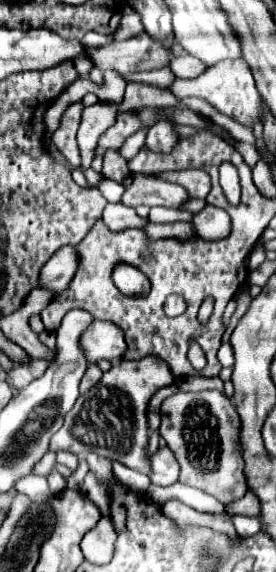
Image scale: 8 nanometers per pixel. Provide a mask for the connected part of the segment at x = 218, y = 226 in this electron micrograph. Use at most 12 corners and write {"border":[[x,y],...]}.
{"border":[[207,205],[191,225],[205,241],[219,241],[231,231],[229,215]]}

